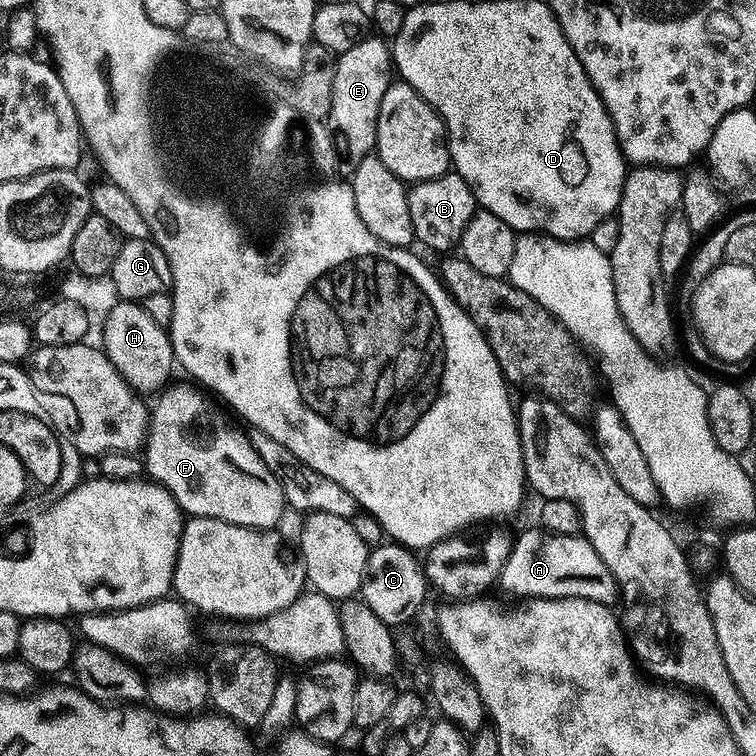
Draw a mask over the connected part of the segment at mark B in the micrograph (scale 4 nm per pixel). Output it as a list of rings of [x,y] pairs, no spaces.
[[[455,170],[446,171],[438,178],[415,181],[407,189],[407,196],[415,239],[439,254],[447,253],[459,245],[467,223],[478,209],[470,186]]]

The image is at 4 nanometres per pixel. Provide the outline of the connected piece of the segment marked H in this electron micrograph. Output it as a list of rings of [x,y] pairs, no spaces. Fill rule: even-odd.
[[[120,300],[102,321],[102,328],[104,353],[133,392],[156,394],[169,383],[168,375],[171,374],[172,368],[174,369],[172,340],[168,337],[166,328],[150,318],[143,303]]]

